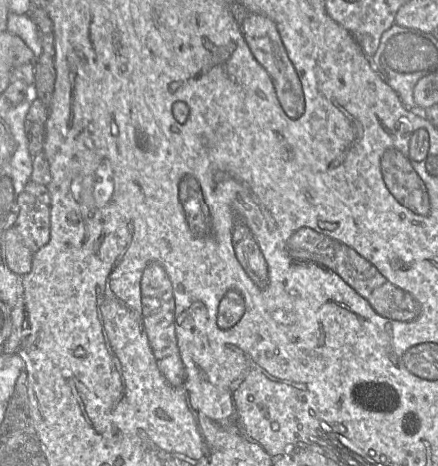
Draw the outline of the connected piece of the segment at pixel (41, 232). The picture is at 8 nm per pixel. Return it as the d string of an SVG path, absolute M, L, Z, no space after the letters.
M22 191L18 196L19 214L13 225L25 246L37 252L50 239L50 207Z

